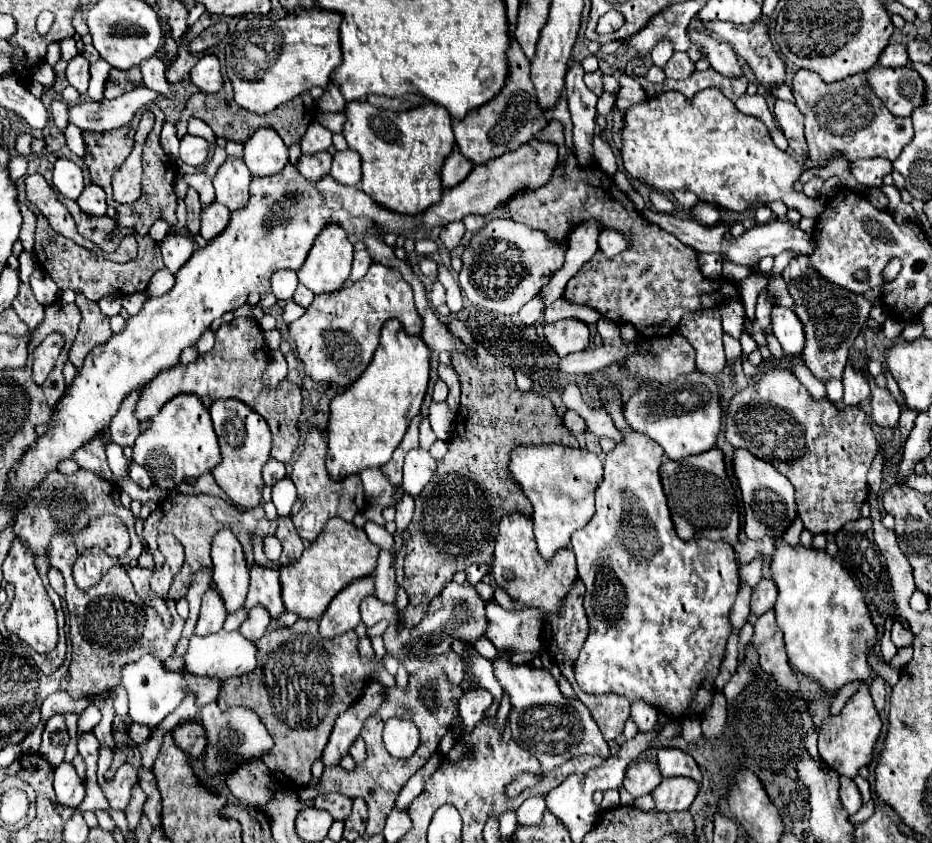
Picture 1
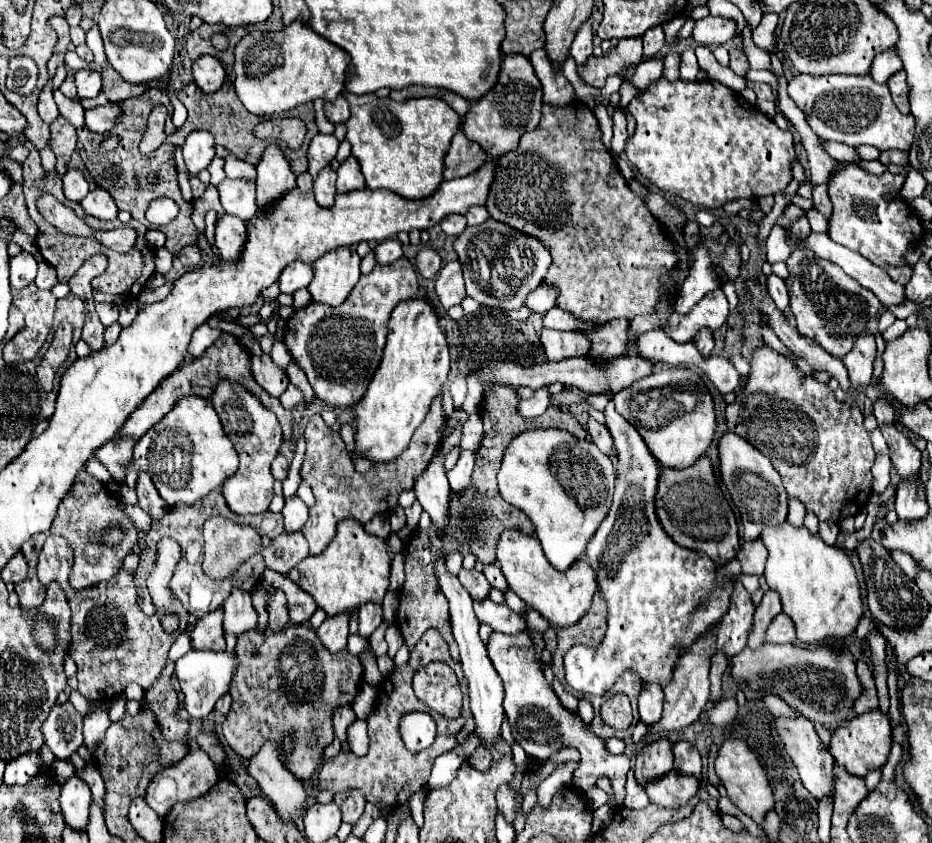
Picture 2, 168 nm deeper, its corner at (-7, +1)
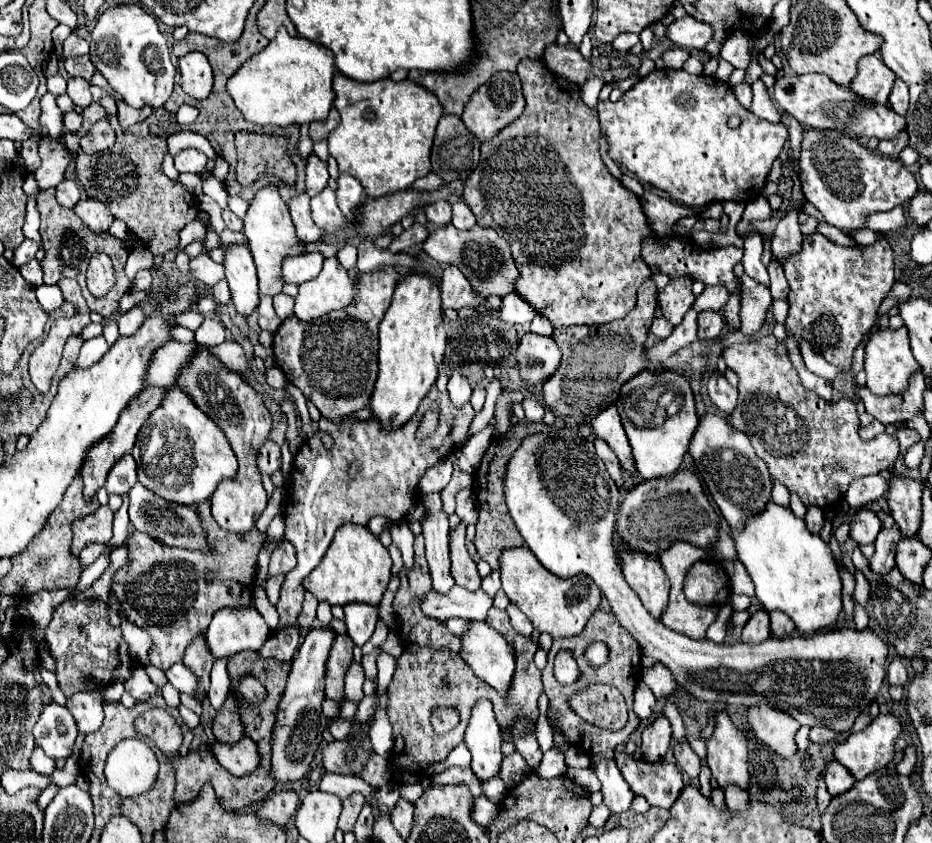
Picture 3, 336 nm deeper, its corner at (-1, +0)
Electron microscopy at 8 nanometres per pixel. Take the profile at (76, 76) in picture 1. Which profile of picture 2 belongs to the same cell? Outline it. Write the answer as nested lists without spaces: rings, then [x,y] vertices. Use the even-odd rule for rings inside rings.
[[[79,69],[75,73],[75,83],[77,83],[77,93],[81,99],[97,97],[101,91],[101,73],[89,71],[89,69]]]

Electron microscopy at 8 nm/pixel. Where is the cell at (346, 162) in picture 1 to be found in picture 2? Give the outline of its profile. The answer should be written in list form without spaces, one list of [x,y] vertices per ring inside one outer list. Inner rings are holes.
[[[351,155],[347,157],[341,167],[337,169],[337,191],[345,193],[345,191],[355,191],[355,189],[363,189],[365,187],[365,177],[361,175],[361,167],[359,161]]]

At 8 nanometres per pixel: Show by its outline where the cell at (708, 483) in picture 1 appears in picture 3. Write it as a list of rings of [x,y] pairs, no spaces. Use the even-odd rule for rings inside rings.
[[[681,470],[663,480],[643,480],[629,488],[621,500],[615,526],[619,544],[625,550],[643,554],[659,554],[679,540],[695,546],[707,546],[715,540],[717,530],[719,516],[707,500],[701,482],[689,470]]]

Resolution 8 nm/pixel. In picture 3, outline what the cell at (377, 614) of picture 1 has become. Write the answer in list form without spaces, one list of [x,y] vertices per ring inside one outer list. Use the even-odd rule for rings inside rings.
[[[351,602],[351,604],[345,604],[343,610],[345,610],[347,634],[353,640],[353,644],[361,648],[375,630],[375,624],[379,618],[379,608],[371,606],[371,604]]]

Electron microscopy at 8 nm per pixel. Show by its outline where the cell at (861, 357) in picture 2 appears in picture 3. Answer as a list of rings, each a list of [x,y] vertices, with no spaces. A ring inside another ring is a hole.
[[[813,232],[803,236],[801,250],[783,260],[781,266],[789,282],[787,332],[795,338],[797,346],[801,342],[825,344],[821,348],[823,358],[839,370],[847,370],[855,348],[879,316],[881,300],[895,282],[891,244],[881,238],[873,246],[851,248],[831,242],[821,232]]]

